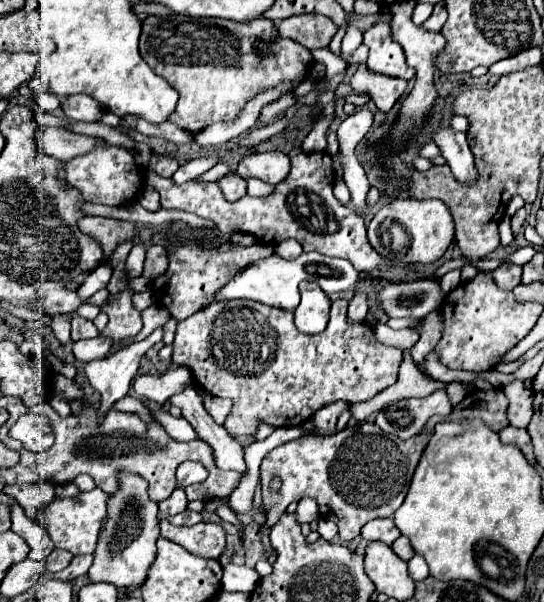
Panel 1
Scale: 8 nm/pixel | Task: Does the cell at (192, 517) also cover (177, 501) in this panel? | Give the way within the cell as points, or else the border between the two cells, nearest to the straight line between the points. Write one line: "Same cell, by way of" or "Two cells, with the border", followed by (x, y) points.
Two cells, with the border (159, 514), (161, 514), (163, 517), (170, 517), (173, 515), (181, 514), (183, 511), (185, 511), (185, 509), (188, 508)

